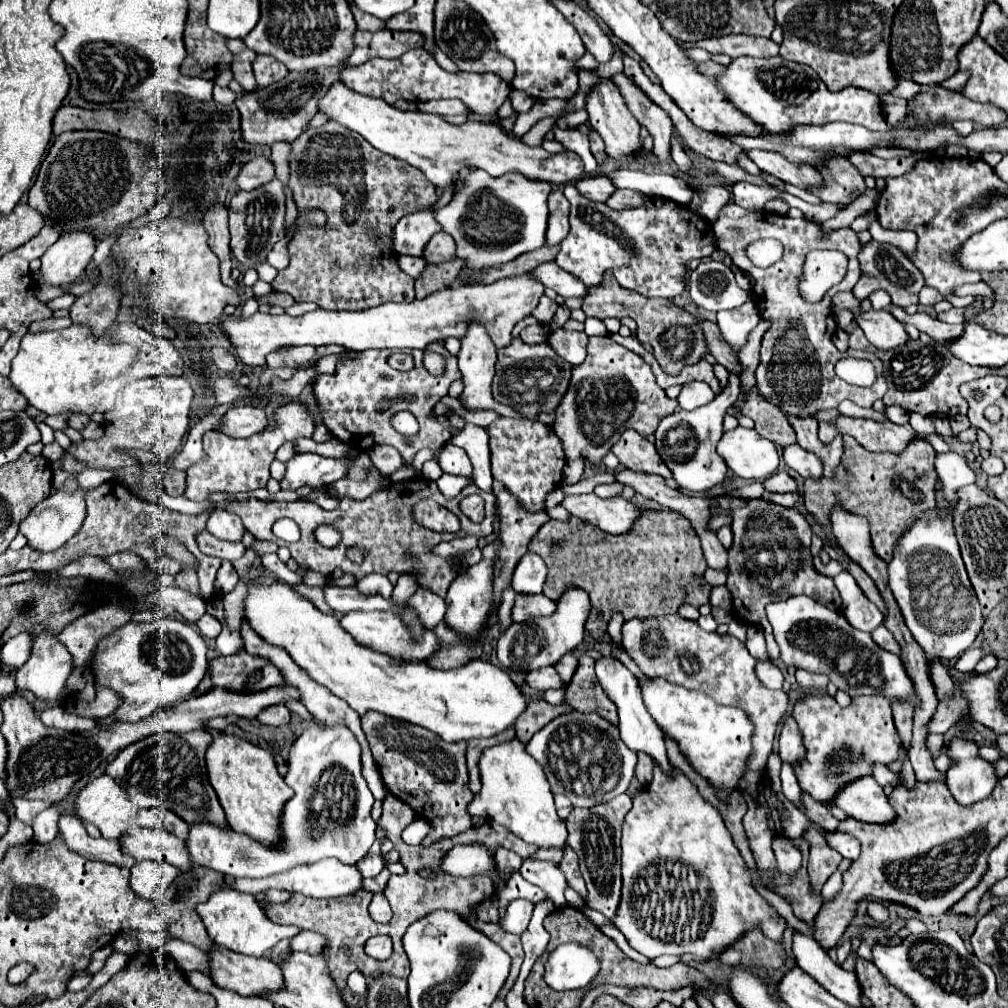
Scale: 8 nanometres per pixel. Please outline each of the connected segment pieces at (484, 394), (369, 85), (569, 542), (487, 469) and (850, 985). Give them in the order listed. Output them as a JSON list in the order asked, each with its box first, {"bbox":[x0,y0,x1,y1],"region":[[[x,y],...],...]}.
[{"bbox":[457,323,525,419],"region":[[[469,323],[469,329],[465,331],[465,337],[461,339],[461,351],[457,355],[459,359],[459,369],[463,373],[463,383],[465,383],[465,391],[461,401],[467,405],[469,411],[479,411],[479,409],[495,409],[497,413],[514,419],[525,419],[518,411],[512,407],[499,405],[493,397],[491,397],[491,379],[495,375],[495,361],[497,361],[497,349],[493,347],[491,337],[487,335],[485,327],[481,323]]]},{"bbox":[341,47,510,115],"region":[[[421,47],[411,49],[399,59],[369,59],[361,67],[343,69],[341,81],[353,89],[355,93],[385,99],[387,103],[395,103],[397,99],[405,101],[431,101],[431,99],[459,99],[465,107],[475,115],[495,115],[509,96],[510,84],[493,73],[447,73],[437,61]]]},{"bbox":[529,511,711,643],"region":[[[647,511],[637,521],[635,527],[625,535],[609,535],[601,533],[601,529],[577,519],[569,517],[569,521],[547,521],[539,533],[529,543],[529,551],[543,557],[549,575],[543,587],[543,595],[551,601],[559,601],[565,593],[565,587],[577,587],[587,591],[591,599],[591,611],[585,621],[585,629],[591,633],[591,637],[599,643],[601,637],[607,633],[607,625],[613,617],[613,613],[621,613],[625,621],[635,617],[653,617],[653,615],[667,615],[677,613],[681,603],[689,603],[693,607],[701,607],[709,603],[711,585],[703,579],[703,573],[707,569],[705,557],[701,553],[701,543],[691,527],[691,523],[681,517],[675,511]]]},{"bbox":[449,423,491,491],"region":[[[467,423],[465,429],[449,439],[449,443],[467,451],[473,463],[473,481],[483,491],[491,491],[491,465],[489,465],[489,433],[477,425]]]},{"bbox":[793,931,861,1007],"region":[[[799,931],[793,935],[793,955],[797,965],[809,973],[823,989],[827,989],[833,997],[861,1007],[861,987],[857,983],[857,975],[841,969],[831,957],[817,945],[813,937],[807,937]]]}]

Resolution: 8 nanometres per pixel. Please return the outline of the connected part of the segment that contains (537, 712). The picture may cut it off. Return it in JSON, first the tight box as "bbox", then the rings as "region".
{"bbox":[515,701,571,743],"region":[[[533,701],[525,709],[525,713],[515,721],[517,737],[527,743],[539,729],[543,729],[553,717],[571,711],[567,705],[549,705],[547,701]]]}

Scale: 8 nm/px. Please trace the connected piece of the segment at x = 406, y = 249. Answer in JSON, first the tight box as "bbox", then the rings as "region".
{"bbox":[395,211,441,257],"region":[[[419,211],[405,215],[397,225],[395,225],[395,251],[399,255],[413,255],[413,257],[423,257],[423,251],[429,243],[429,239],[441,231],[441,225],[435,221],[435,211]]]}

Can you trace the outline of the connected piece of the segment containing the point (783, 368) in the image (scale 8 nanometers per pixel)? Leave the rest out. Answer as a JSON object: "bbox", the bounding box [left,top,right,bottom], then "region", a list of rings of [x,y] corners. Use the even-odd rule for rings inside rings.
{"bbox":[713,203,887,417],"region":[[[729,203],[719,211],[719,215],[713,223],[713,231],[719,239],[719,249],[729,253],[733,263],[741,271],[749,273],[755,279],[755,285],[751,291],[753,301],[757,303],[761,315],[769,317],[773,321],[771,329],[763,337],[761,365],[755,371],[757,389],[763,397],[767,397],[771,403],[777,403],[785,413],[793,413],[793,415],[801,415],[801,417],[815,415],[817,409],[837,407],[843,401],[843,397],[849,397],[859,407],[871,407],[873,401],[883,398],[885,391],[887,391],[887,385],[883,379],[877,379],[877,383],[873,387],[863,389],[863,387],[849,385],[835,375],[835,363],[843,357],[873,359],[879,375],[883,375],[881,373],[881,359],[877,355],[873,355],[871,351],[845,351],[845,353],[841,353],[833,345],[835,319],[831,313],[831,297],[837,291],[841,291],[841,287],[853,287],[861,275],[859,261],[857,261],[857,253],[861,249],[861,243],[859,243],[855,231],[851,231],[849,227],[837,229],[829,237],[829,239],[837,239],[837,241],[829,243],[829,241],[819,239],[821,227],[813,221],[791,219],[791,217],[783,217],[777,213],[769,213],[769,211],[747,211],[747,209],[737,207],[735,203]],[[741,223],[743,223],[743,231],[741,231]],[[763,237],[779,239],[783,243],[783,249],[785,249],[783,257],[767,269],[755,267],[743,249],[743,245],[749,245],[755,239],[763,239]],[[817,249],[843,251],[849,257],[849,271],[847,271],[845,279],[825,295],[825,299],[821,303],[813,305],[813,303],[801,301],[801,297],[797,293],[797,275],[803,269],[805,255],[809,251]],[[789,359],[807,359],[807,361],[789,361]]]}

